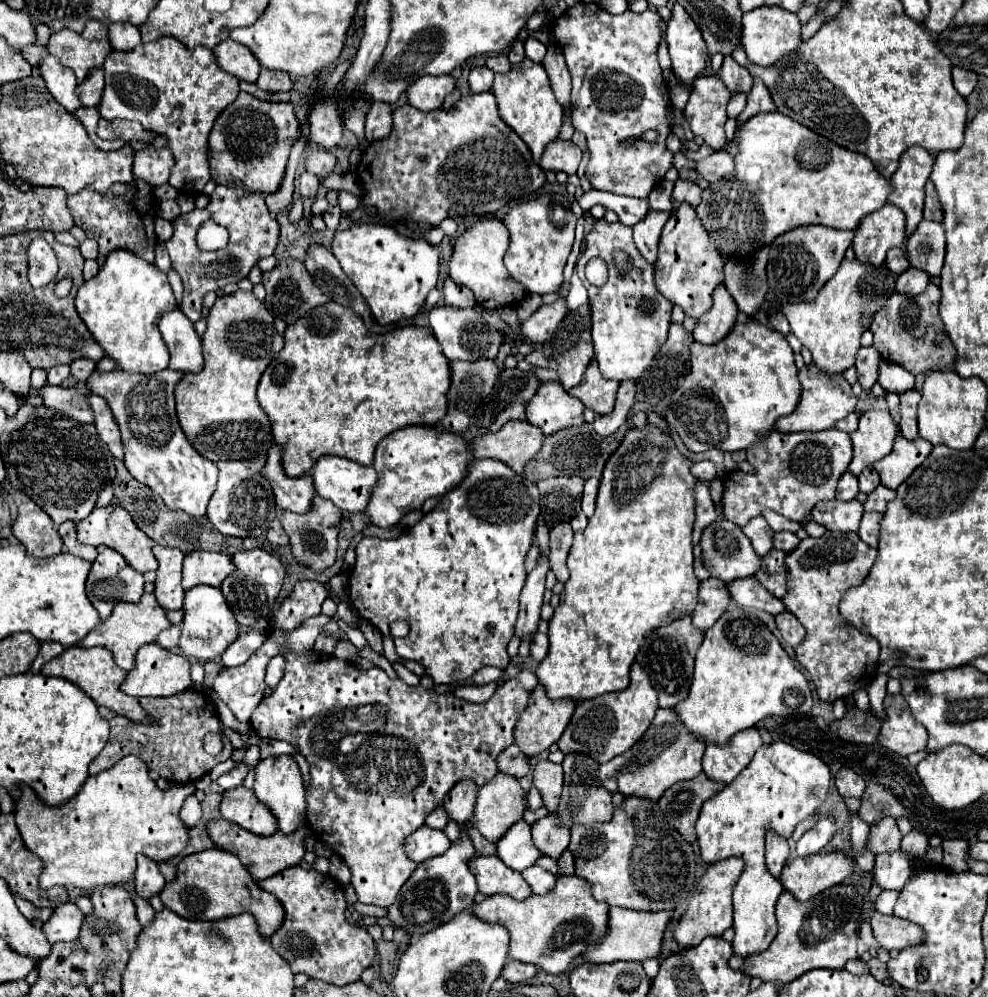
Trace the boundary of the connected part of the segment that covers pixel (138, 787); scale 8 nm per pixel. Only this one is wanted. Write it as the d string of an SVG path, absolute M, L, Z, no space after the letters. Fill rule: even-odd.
M124 756L112 768L90 776L80 788L78 796L74 796L74 800L56 808L42 804L32 788L22 788L22 800L16 802L14 816L26 848L40 856L44 862L44 870L40 874L42 888L52 888L60 884L94 890L104 886L122 886L134 880L136 858L140 854L148 856L154 862L164 862L184 852L184 848L190 844L190 828L180 820L180 806L192 792L196 792L194 784L160 790L150 778L148 764L144 764L144 760L136 756Z

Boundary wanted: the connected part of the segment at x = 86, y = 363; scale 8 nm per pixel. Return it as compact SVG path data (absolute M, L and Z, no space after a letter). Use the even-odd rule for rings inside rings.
M80 358L80 360L72 362L72 364L70 364L70 368L72 368L72 376L84 382L84 380L88 380L88 376L94 372L96 364L94 364L94 360L88 360L88 358Z

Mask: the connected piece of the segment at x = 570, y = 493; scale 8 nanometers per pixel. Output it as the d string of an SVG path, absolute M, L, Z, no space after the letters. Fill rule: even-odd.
M564 476L538 482L542 522L554 528L560 522L570 522L580 512L584 480L578 476Z

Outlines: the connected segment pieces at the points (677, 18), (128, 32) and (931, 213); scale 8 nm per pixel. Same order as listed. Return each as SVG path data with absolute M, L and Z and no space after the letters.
M674 4L672 18L666 22L666 44L674 74L684 84L692 84L706 68L708 50L704 48L704 40L694 20L680 4Z
M128 22L110 24L108 26L108 40L114 50L132 50L134 46L138 46L142 42L138 28Z
M928 182L928 184L926 184L924 218L926 218L926 220L934 220L934 222L940 222L940 220L942 220L942 208L940 208L940 200L938 200L938 194L936 194L936 190L934 190L934 184L932 184L932 182Z

